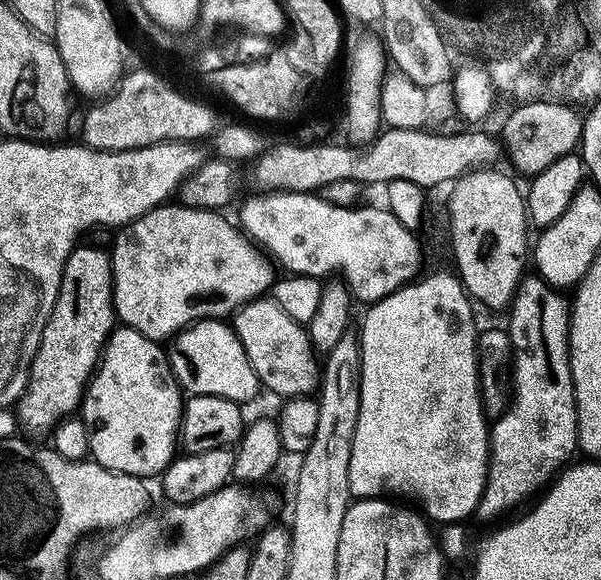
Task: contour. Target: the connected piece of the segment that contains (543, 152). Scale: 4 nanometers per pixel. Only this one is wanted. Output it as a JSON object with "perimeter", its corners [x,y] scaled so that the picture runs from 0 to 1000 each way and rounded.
{"perimeter":[[[875,174],[840,210],[840,238],[837,259],[854,278],[854,286],[880,310],[902,300],[923,276],[937,276],[937,269],[955,264],[965,253],[972,202],[958,197],[947,183],[932,183],[927,176]]]}

